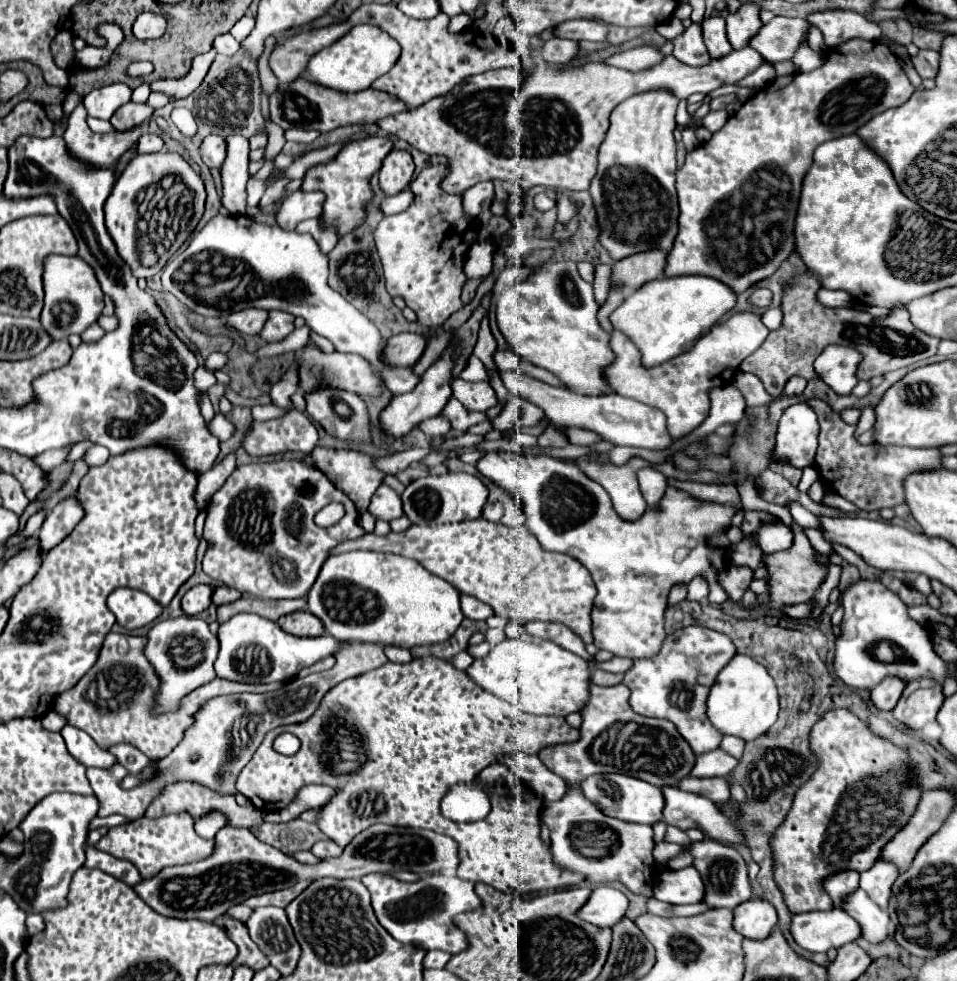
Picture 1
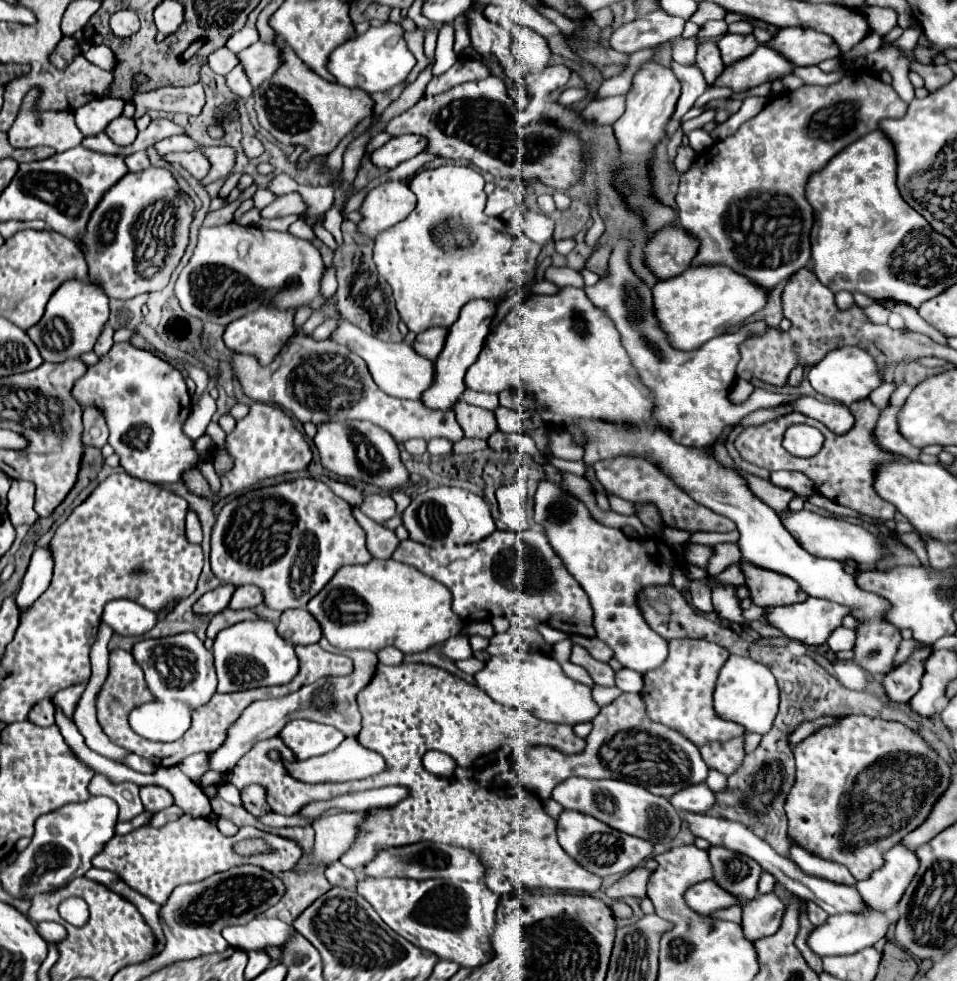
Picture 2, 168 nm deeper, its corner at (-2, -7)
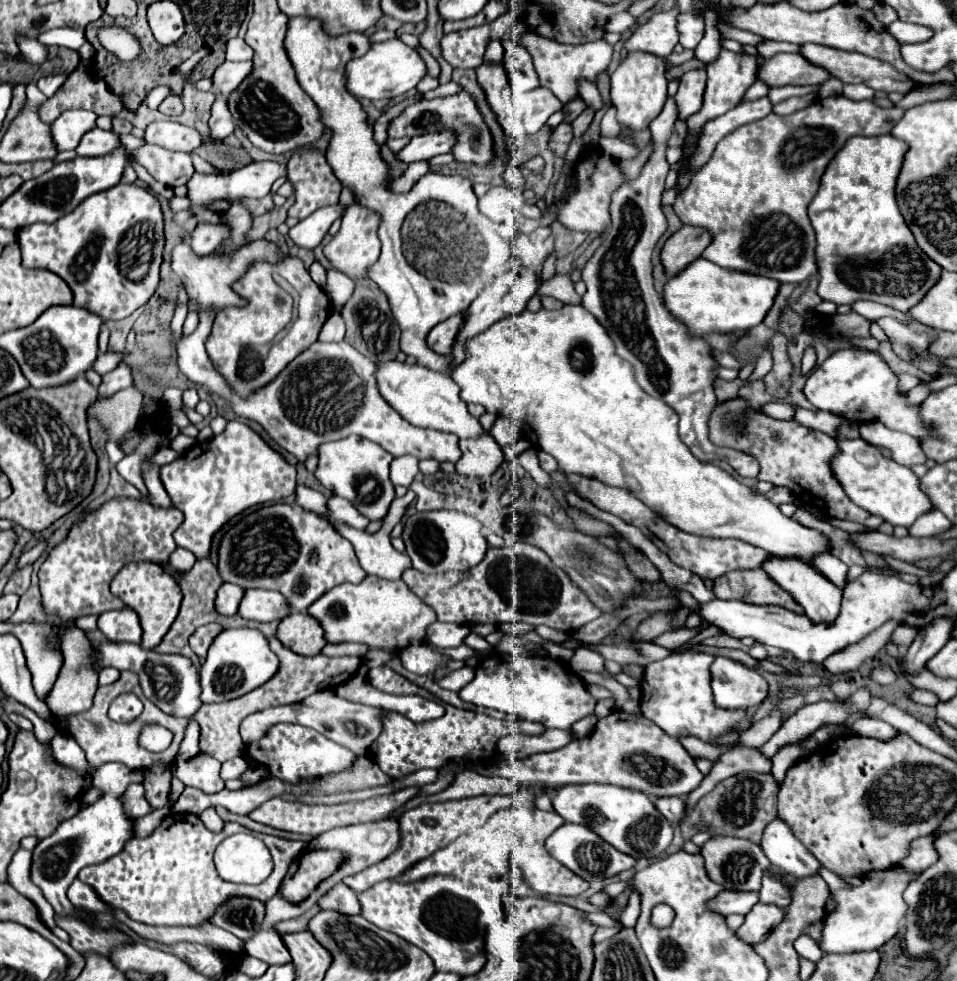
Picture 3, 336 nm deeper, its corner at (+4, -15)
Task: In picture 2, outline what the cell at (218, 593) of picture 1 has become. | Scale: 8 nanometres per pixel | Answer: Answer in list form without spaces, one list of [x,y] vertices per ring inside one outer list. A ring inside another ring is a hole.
[[[238,586],[234,592],[234,600],[230,600],[232,610],[242,610],[242,608],[256,608],[264,602],[264,594],[258,586]]]

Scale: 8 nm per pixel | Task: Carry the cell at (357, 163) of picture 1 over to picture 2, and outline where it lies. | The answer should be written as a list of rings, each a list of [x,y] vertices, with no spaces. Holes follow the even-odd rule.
[[[404,134],[396,136],[390,142],[386,142],[382,148],[372,152],[372,162],[378,168],[396,168],[400,162],[414,158],[416,154],[424,152],[428,146],[428,140],[418,134]]]

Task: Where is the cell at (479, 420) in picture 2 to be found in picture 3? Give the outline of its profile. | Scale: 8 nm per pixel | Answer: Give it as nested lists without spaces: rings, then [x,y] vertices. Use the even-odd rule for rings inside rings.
[[[484,432],[476,440],[460,440],[462,458],[456,462],[456,472],[464,476],[488,476],[502,464],[504,454],[498,442]]]

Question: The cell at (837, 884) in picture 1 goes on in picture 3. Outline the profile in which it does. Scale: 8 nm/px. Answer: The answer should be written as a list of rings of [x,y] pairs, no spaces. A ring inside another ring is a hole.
[[[776,818],[764,830],[764,838],[760,846],[768,856],[768,860],[772,862],[772,866],[778,866],[784,874],[796,880],[814,876],[822,868],[820,862],[814,858],[814,854],[808,852],[808,848],[794,838],[788,824],[782,822],[780,818]]]

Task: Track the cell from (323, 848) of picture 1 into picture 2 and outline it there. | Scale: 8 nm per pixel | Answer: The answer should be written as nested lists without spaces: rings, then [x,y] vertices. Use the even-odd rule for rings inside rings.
[[[342,862],[332,864],[330,868],[326,868],[324,876],[326,876],[326,880],[332,886],[342,886],[346,890],[354,890],[356,888],[356,874],[354,874],[354,870],[346,868]]]

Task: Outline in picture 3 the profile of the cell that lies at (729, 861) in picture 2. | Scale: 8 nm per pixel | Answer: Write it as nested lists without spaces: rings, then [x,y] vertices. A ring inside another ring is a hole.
[[[712,836],[704,846],[702,852],[706,862],[708,878],[712,878],[716,884],[724,886],[726,890],[740,890],[740,892],[758,892],[760,880],[764,876],[764,870],[770,866],[768,858],[764,856],[762,848],[750,840],[744,838],[728,838],[728,836]]]

